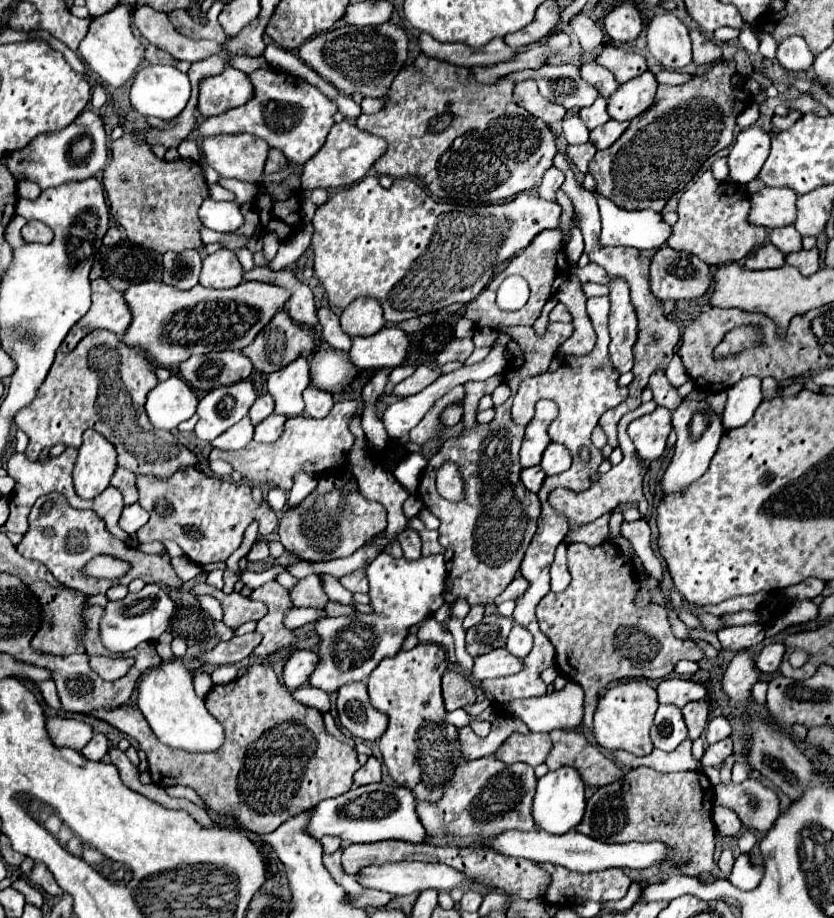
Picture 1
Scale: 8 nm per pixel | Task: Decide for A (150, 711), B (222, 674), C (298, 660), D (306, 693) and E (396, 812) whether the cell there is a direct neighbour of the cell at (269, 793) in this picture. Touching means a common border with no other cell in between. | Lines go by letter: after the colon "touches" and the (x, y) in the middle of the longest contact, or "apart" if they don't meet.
A: touches (182, 748)
B: touches (226, 682)
C: touches (287, 687)
D: touches (305, 703)
E: touches (331, 798)

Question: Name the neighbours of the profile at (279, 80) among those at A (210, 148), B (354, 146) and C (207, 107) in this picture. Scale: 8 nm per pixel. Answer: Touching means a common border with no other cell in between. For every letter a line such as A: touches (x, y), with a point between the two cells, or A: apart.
A: touches (239, 133)
B: touches (320, 148)
C: touches (242, 104)

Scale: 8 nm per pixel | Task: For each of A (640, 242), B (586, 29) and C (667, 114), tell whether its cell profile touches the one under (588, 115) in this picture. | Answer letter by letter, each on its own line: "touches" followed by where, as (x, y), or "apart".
A: apart
B: apart
C: apart

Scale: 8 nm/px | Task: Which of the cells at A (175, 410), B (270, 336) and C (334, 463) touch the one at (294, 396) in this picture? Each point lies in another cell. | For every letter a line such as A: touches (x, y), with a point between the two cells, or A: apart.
A: apart
B: touches (286, 365)
C: touches (295, 415)

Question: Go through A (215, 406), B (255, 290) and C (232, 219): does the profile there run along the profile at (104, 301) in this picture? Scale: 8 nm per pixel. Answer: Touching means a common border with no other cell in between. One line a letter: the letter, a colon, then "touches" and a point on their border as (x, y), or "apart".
A: apart
B: touches (130, 312)
C: apart

